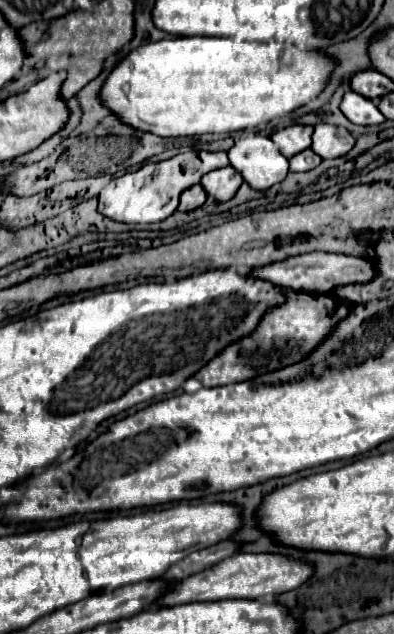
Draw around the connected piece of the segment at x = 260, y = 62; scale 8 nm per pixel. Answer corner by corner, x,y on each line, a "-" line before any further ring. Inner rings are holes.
167,38
143,44
125,54
105,78
99,100
123,124
161,138
221,134
245,129
263,130
271,120
293,112
315,98
327,84
335,58
309,48
283,46
281,42
237,42
231,38
-
283,70
281,76
265,76

